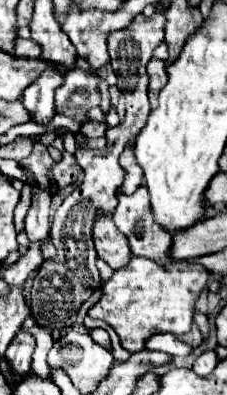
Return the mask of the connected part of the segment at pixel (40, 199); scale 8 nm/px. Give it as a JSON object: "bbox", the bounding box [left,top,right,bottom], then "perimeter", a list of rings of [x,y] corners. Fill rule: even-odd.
{"bbox":[25,183,51,243],"perimeter":[[[31,183],[31,209],[25,219],[25,233],[31,243],[43,241],[49,237],[49,205],[51,205],[51,195],[47,191],[37,189]]]}

